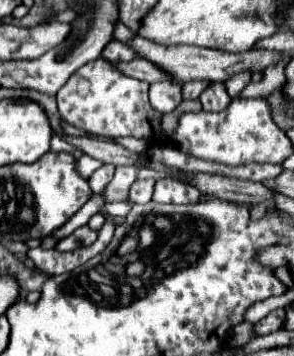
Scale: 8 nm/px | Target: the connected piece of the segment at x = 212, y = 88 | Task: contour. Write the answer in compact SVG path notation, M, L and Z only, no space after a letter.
M211 83L211 85L201 93L199 101L201 101L201 105L203 105L203 111L223 111L223 109L231 103L231 97L227 95L223 83Z

